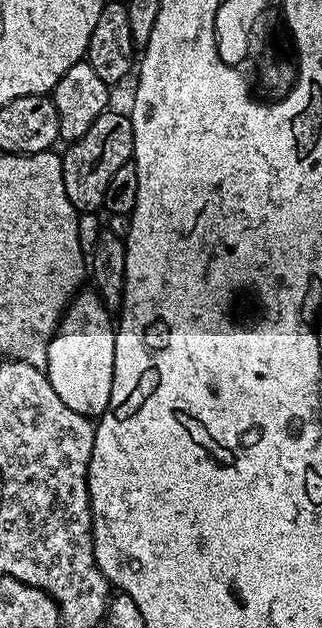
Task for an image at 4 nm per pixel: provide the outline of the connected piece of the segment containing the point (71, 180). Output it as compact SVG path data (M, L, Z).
M106 111L90 123L90 131L82 135L82 139L71 142L68 150L63 150L62 179L66 187L66 195L70 203L80 213L94 213L103 206L106 187L110 179L114 179L114 171L118 167L129 164L133 160L134 131L132 119L127 112L112 113Z

